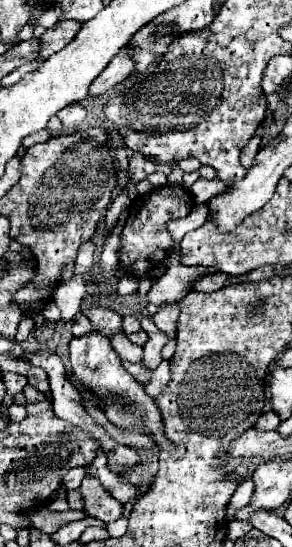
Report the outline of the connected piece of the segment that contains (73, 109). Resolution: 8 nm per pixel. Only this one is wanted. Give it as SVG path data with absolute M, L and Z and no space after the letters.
M72 103L72 105L64 107L64 109L58 113L58 117L60 117L60 121L62 121L62 125L64 125L64 127L68 127L68 129L76 129L76 127L84 121L86 111L84 111L84 107L82 107L82 105Z

